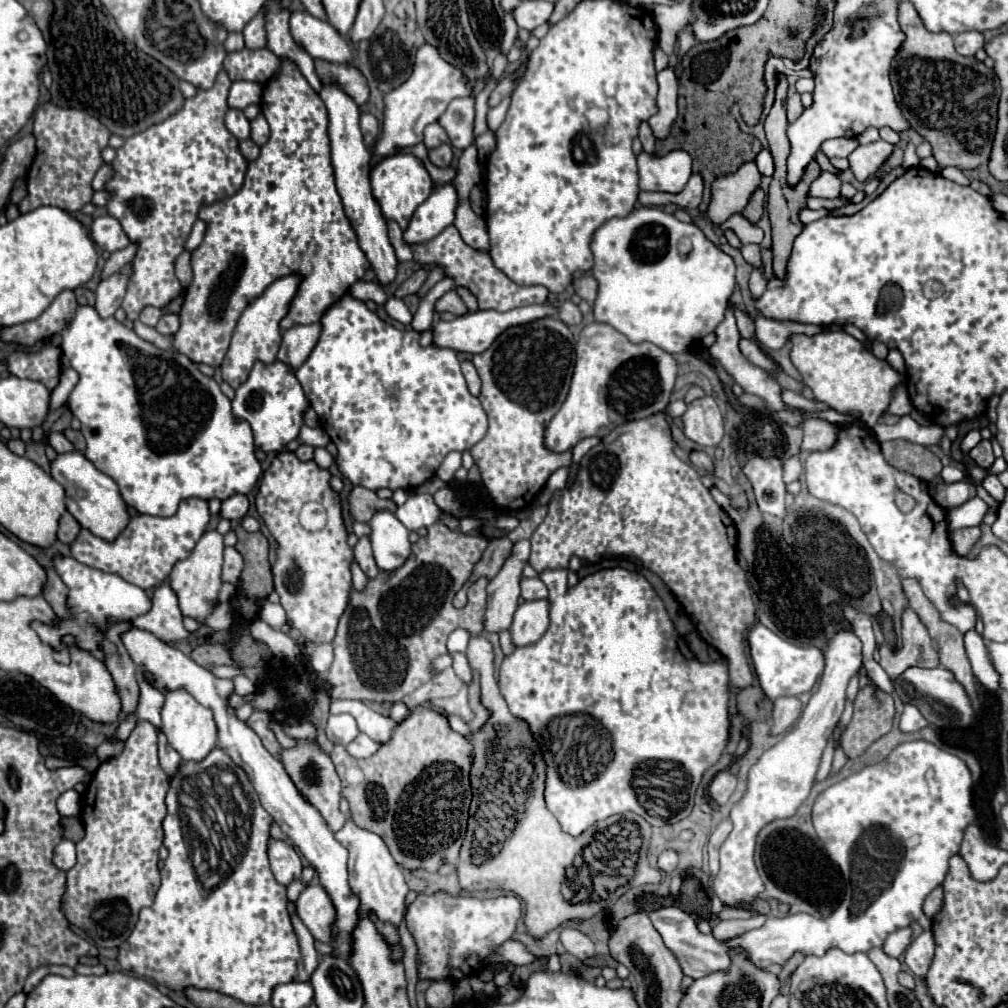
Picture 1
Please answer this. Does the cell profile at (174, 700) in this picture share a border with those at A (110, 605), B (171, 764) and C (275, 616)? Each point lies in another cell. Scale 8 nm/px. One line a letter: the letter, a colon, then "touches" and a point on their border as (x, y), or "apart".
A: apart
B: touches (169, 743)
C: apart

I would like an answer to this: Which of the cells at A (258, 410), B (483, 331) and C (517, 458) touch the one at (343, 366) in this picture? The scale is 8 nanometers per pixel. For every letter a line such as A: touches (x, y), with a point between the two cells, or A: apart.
A: touches (302, 389)
B: touches (444, 347)
C: touches (487, 423)

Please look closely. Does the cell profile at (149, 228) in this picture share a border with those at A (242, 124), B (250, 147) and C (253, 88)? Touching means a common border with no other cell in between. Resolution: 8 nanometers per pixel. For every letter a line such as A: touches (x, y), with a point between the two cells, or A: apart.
A: touches (228, 129)
B: touches (241, 153)
C: touches (227, 95)

